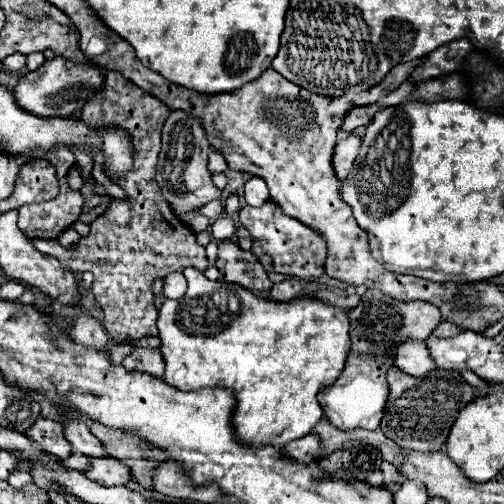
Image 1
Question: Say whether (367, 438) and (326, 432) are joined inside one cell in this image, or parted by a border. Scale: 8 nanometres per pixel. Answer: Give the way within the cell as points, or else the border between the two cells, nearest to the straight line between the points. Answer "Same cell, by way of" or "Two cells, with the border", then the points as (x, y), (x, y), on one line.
Same cell, by way of (346, 437)

